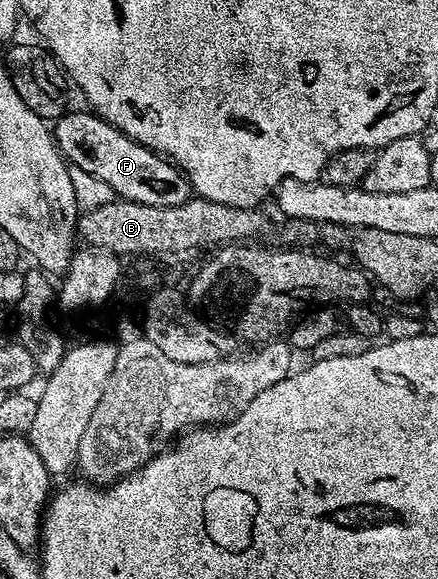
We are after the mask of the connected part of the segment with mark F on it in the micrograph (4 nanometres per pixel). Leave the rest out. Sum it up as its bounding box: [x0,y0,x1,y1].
[53,111,193,207]

